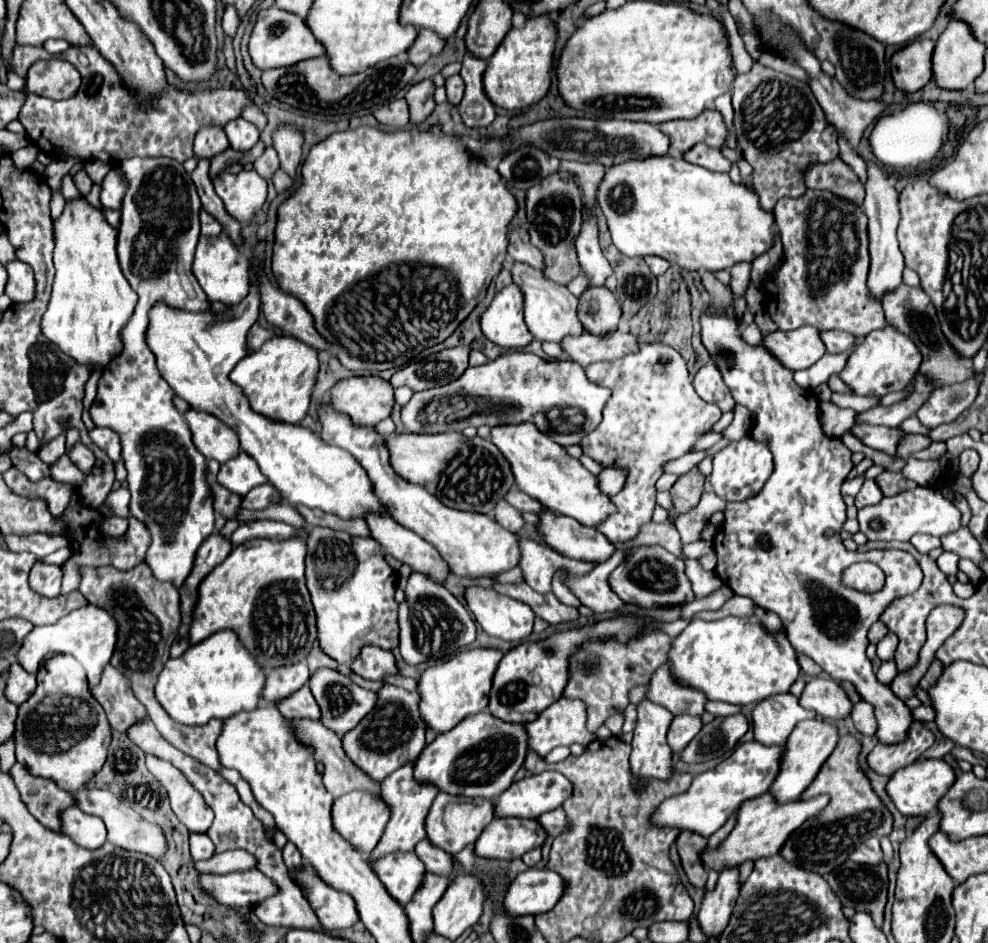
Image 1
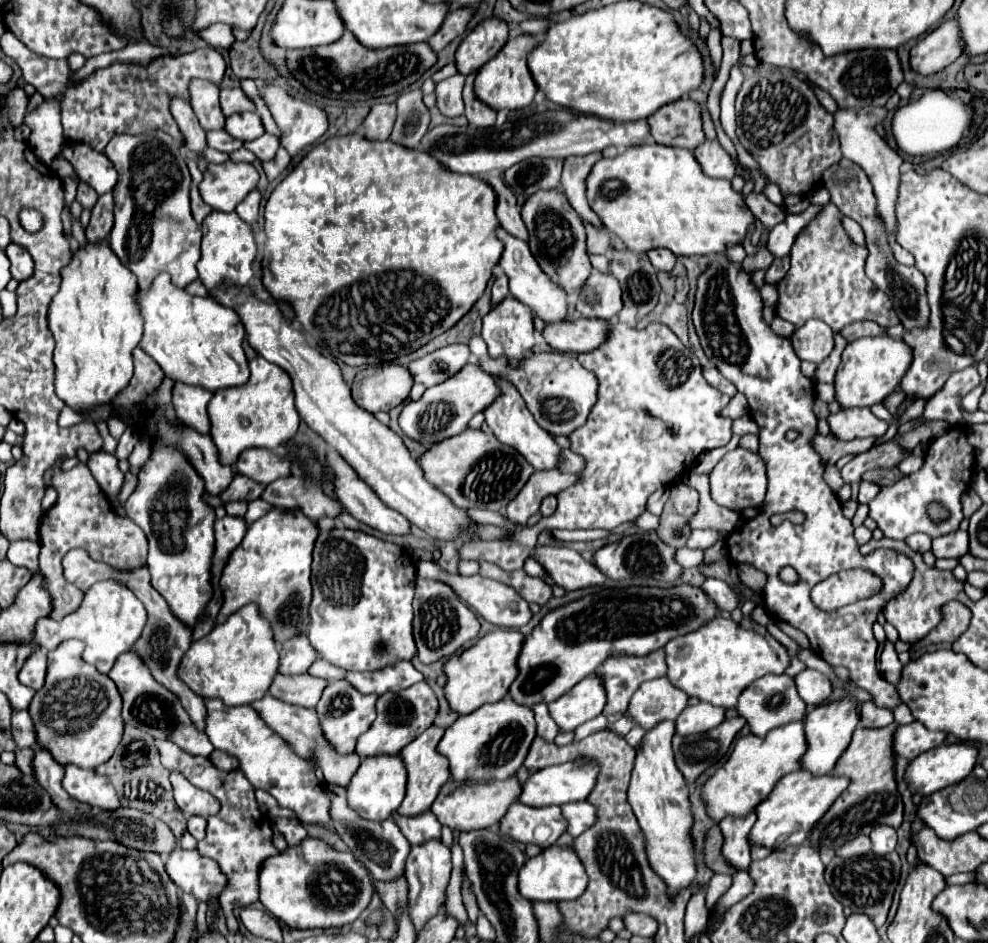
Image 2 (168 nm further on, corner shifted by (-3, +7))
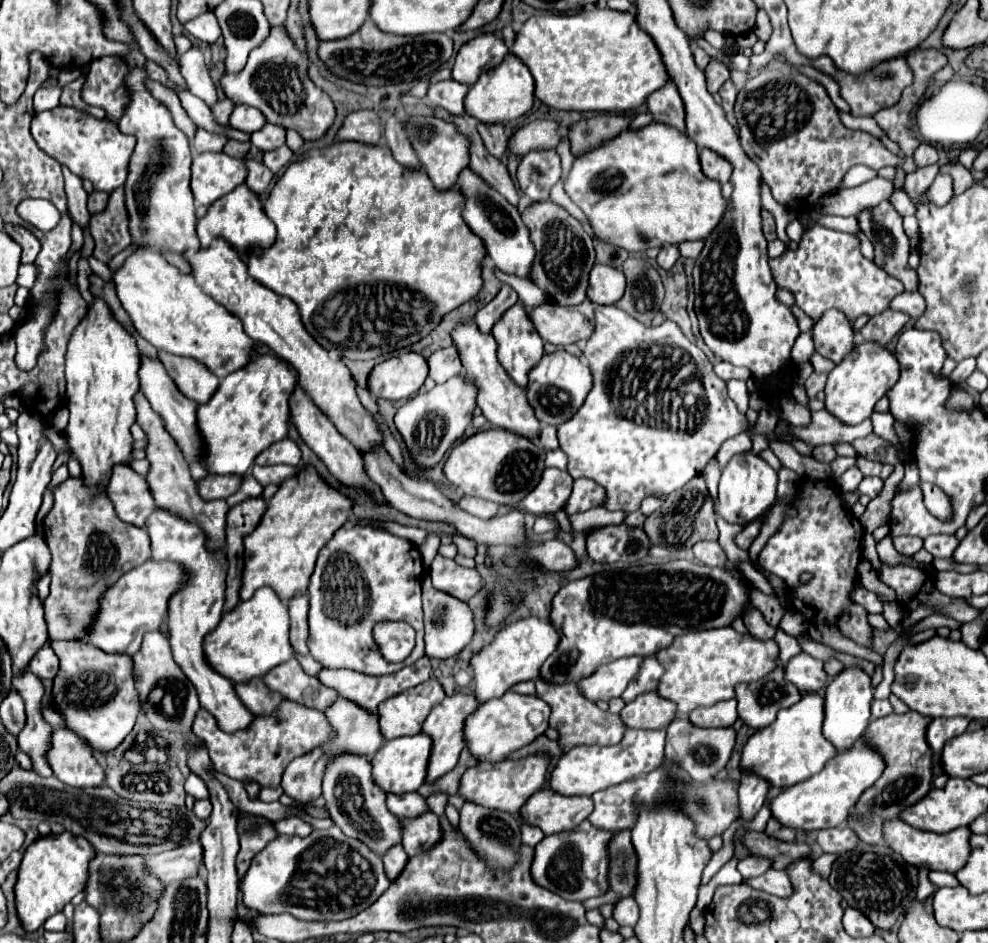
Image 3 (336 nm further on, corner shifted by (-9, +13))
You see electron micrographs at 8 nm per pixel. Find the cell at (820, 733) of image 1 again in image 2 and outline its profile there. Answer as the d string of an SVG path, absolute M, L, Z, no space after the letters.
M843 698L837 702L829 702L823 706L813 708L805 718L805 740L807 750L801 758L801 770L807 770L811 774L829 774L841 756L841 752L851 742L851 734L859 722L859 716L855 712L855 704L851 698Z

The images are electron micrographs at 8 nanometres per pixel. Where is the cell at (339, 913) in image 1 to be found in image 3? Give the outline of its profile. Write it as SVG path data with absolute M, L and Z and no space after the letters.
M337 826L313 830L311 836L277 836L255 858L239 880L241 904L261 914L289 912L299 920L345 920L369 908L391 880L385 874L381 856L345 836Z

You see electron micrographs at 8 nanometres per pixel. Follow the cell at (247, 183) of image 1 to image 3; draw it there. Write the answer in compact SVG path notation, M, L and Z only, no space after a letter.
M205 152L195 156L191 172L195 202L205 208L231 192L235 186L243 184L247 176L243 160L231 158L225 152Z

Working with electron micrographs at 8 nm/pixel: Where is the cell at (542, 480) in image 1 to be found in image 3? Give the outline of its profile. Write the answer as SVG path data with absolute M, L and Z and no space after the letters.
M467 320L465 324L459 324L457 330L451 332L451 340L457 348L457 354L461 356L461 364L465 368L465 380L473 380L477 386L477 406L483 410L483 416L493 426L517 432L525 438L535 438L539 434L539 422L533 414L533 408L527 402L525 390L519 388L499 364L495 338L491 334L479 332L477 324L473 320Z

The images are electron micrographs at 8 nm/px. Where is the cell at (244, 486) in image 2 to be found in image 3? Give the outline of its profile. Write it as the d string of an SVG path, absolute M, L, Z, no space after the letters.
M205 476L203 480L197 480L197 492L203 500L217 500L217 498L229 498L237 488L241 486L241 476Z

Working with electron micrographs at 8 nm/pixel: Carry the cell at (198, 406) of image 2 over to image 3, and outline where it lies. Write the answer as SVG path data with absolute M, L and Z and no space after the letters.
M159 350L159 360L167 368L169 376L175 380L177 388L197 404L205 404L217 390L219 378L213 376L203 364L197 364L197 360L189 360L185 356L169 356L169 352Z

